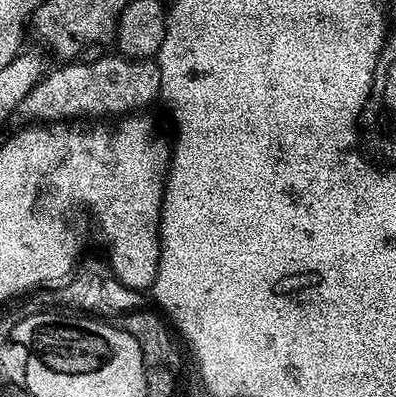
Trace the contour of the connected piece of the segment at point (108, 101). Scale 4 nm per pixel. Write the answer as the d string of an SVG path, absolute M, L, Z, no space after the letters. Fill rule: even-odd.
M113 56L98 57L95 61L62 63L59 69L51 73L49 70L36 87L24 95L18 105L17 116L23 117L26 123L70 123L75 119L121 119L146 111L154 100L159 100L162 92L157 60Z

